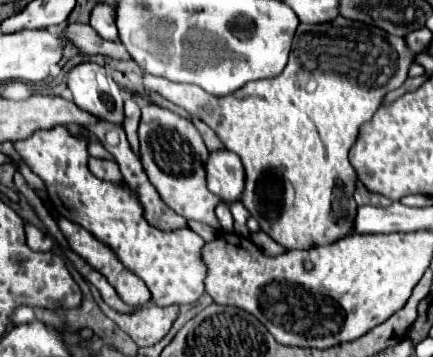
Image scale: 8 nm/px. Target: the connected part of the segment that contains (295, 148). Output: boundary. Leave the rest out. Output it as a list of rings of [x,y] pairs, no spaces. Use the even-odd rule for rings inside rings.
[[[338,17],[330,23],[320,23],[320,25],[300,25],[298,31],[296,31],[296,37],[294,37],[294,47],[290,51],[290,59],[288,59],[288,65],[286,69],[282,71],[282,75],[274,77],[274,79],[264,79],[264,81],[254,81],[254,83],[248,83],[246,87],[238,89],[234,95],[226,95],[226,97],[212,97],[208,95],[206,91],[202,91],[200,87],[194,87],[194,85],[188,85],[188,83],[170,83],[168,79],[162,79],[162,77],[154,77],[150,73],[144,73],[144,79],[142,79],[142,85],[144,85],[144,91],[148,93],[158,93],[160,97],[172,101],[174,105],[186,109],[190,115],[198,117],[200,121],[204,121],[216,135],[218,139],[224,143],[224,147],[232,153],[236,153],[240,159],[242,159],[242,165],[244,165],[244,171],[246,171],[246,185],[244,185],[244,191],[242,191],[242,203],[244,207],[262,223],[262,231],[266,235],[270,235],[276,243],[280,243],[286,251],[294,251],[294,249],[310,249],[314,245],[330,245],[330,243],[336,243],[338,239],[354,233],[354,221],[356,221],[356,211],[358,211],[358,205],[354,201],[354,187],[356,187],[356,181],[358,181],[358,175],[356,175],[356,169],[352,167],[350,159],[348,159],[348,153],[352,149],[352,145],[356,143],[358,139],[358,133],[360,133],[360,127],[372,119],[372,115],[376,113],[376,109],[380,107],[380,101],[382,97],[392,91],[392,89],[398,89],[404,81],[406,81],[406,73],[408,73],[408,67],[412,65],[414,61],[414,53],[406,47],[404,43],[404,37],[398,37],[398,35],[390,35],[386,33],[384,29],[380,27],[374,27],[374,25],[364,25],[364,23],[358,23],[358,21],[352,21],[352,19],[344,19],[344,17]],[[278,167],[284,167],[284,177],[292,183],[294,187],[294,193],[296,193],[296,199],[294,199],[294,207],[292,207],[292,213],[290,215],[284,215],[284,221],[272,229],[264,219],[260,219],[260,213],[256,211],[256,205],[252,201],[252,195],[254,195],[254,189],[256,189],[256,181],[260,177],[260,173],[266,169],[278,169]]]

